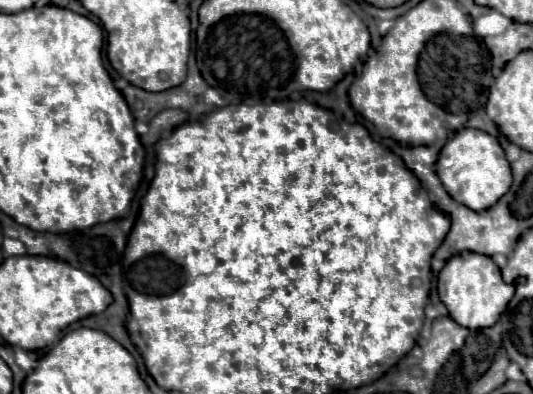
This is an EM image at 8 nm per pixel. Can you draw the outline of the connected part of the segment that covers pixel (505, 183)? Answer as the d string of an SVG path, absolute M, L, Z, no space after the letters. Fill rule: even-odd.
M462 128L446 142L436 162L436 174L442 180L446 192L456 202L476 212L494 206L510 190L510 184L512 184L510 162L506 160L498 140L474 128Z

